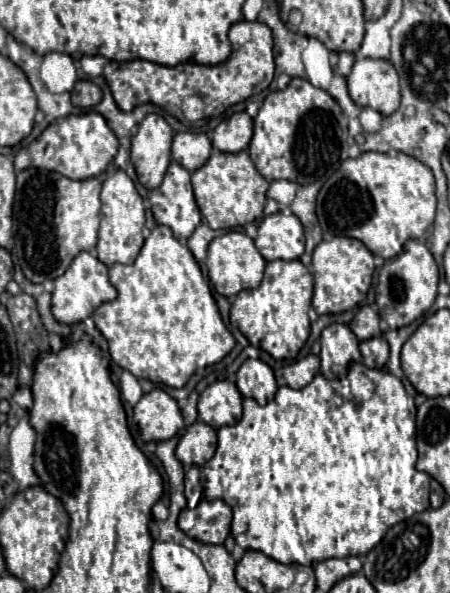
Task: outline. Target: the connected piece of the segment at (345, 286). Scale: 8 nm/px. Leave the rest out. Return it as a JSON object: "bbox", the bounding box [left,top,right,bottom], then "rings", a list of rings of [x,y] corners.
{"bbox":[310,236,374,314],"rings":[[[334,236],[332,240],[320,242],[314,248],[310,270],[314,276],[314,310],[318,314],[340,314],[352,310],[366,298],[374,274],[374,254],[354,238]]]}

